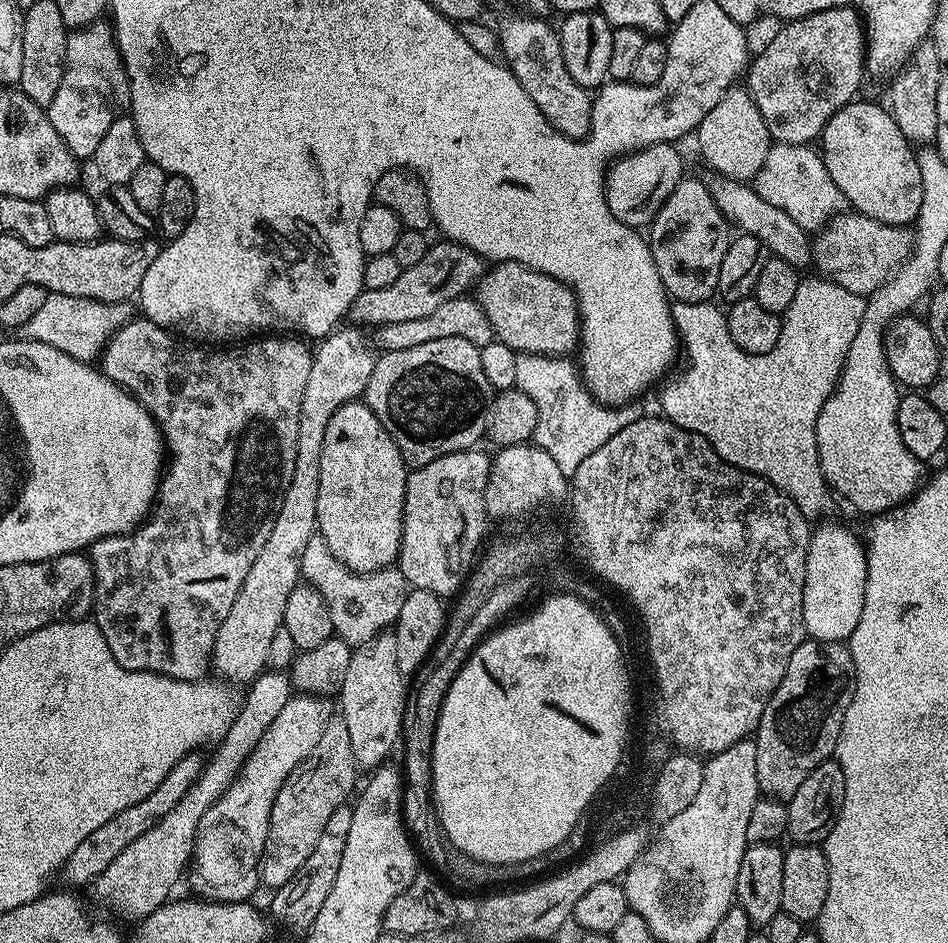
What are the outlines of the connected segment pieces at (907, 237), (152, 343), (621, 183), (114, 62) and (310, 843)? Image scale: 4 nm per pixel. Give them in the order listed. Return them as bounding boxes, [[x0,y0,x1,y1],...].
[[812,214,914,298],[86,319,313,682],[604,143,686,230],[46,22,131,162],[260,718,358,889]]

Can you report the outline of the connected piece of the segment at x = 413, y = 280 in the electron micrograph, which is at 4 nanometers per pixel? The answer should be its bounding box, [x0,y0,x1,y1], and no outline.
[347,238,485,326]

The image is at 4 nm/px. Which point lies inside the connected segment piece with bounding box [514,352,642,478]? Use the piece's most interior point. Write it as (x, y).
(571, 424)

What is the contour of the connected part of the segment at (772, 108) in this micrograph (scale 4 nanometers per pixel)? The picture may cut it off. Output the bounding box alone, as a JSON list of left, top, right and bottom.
[746,8,866,145]

